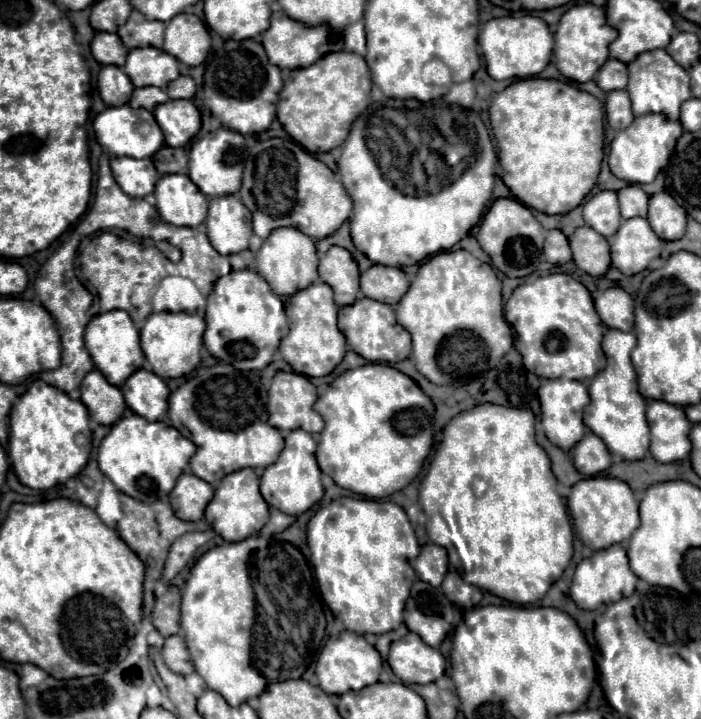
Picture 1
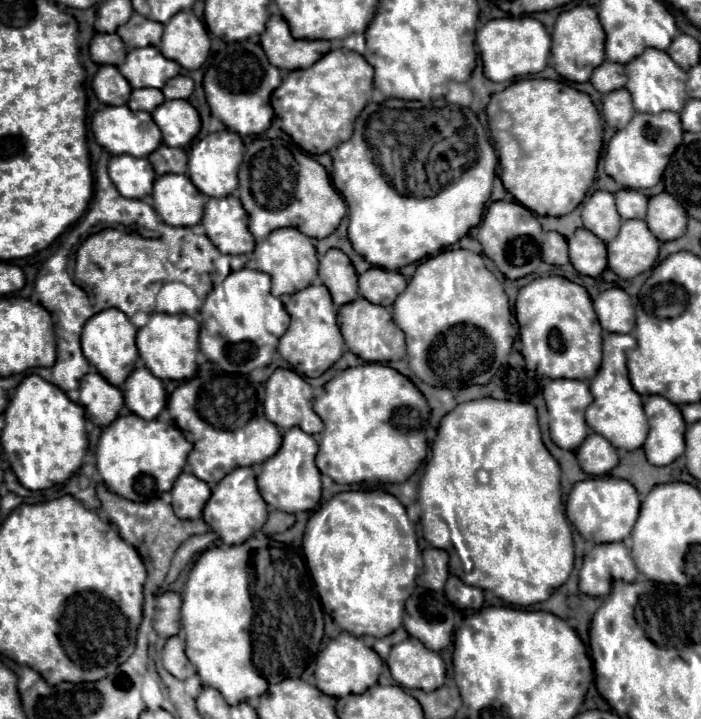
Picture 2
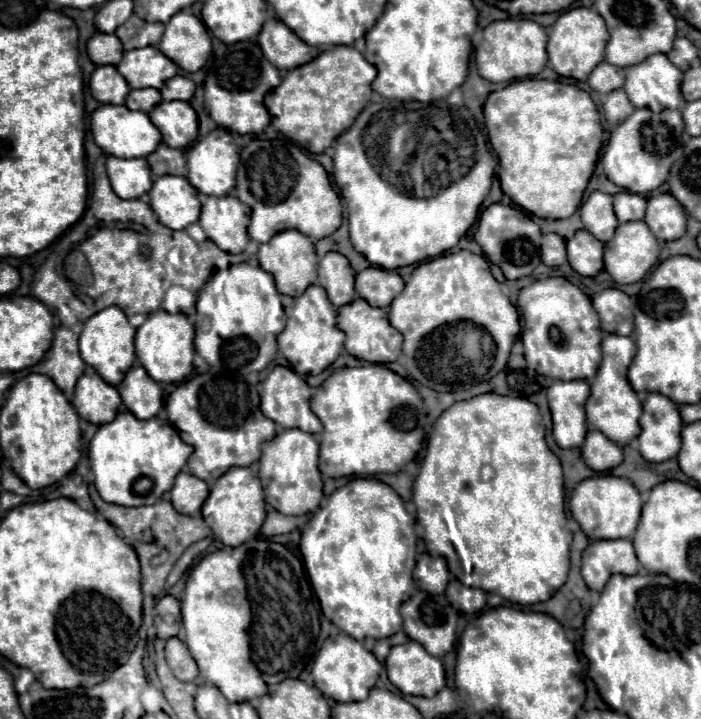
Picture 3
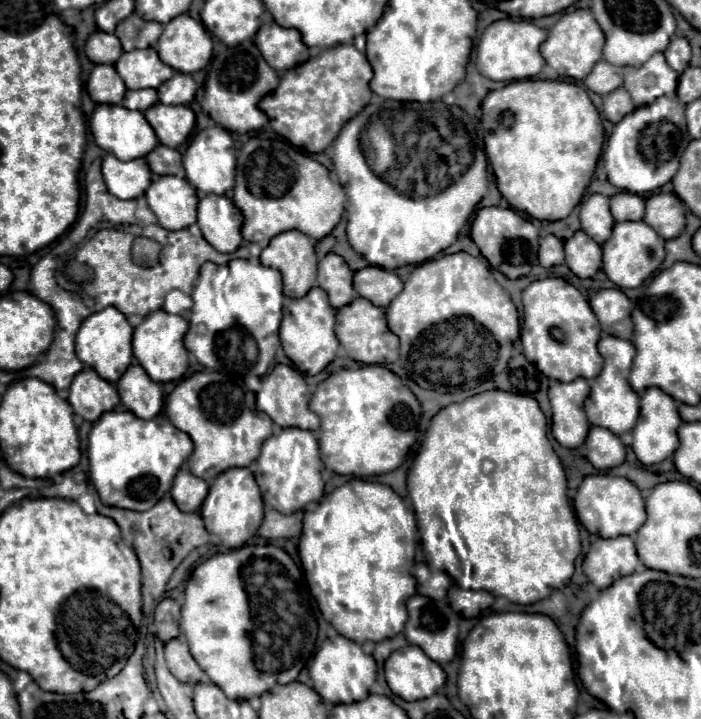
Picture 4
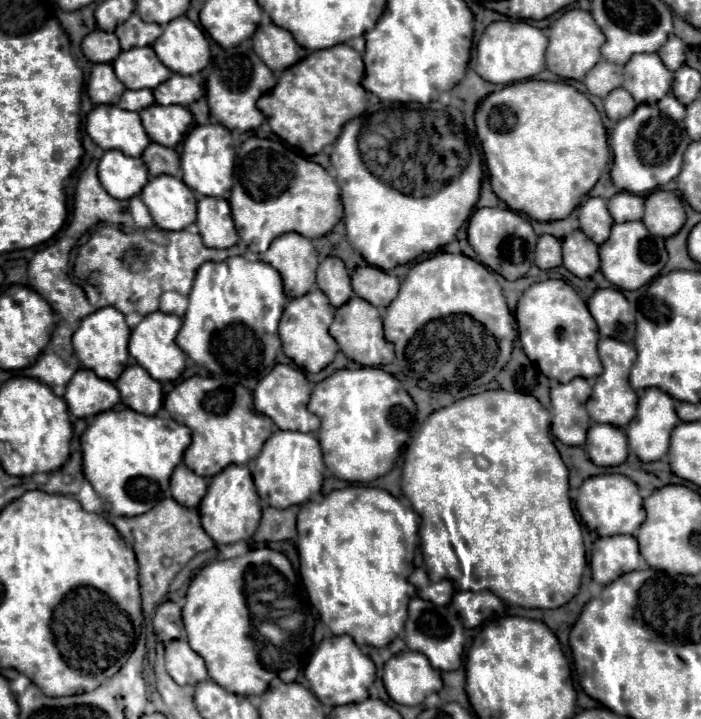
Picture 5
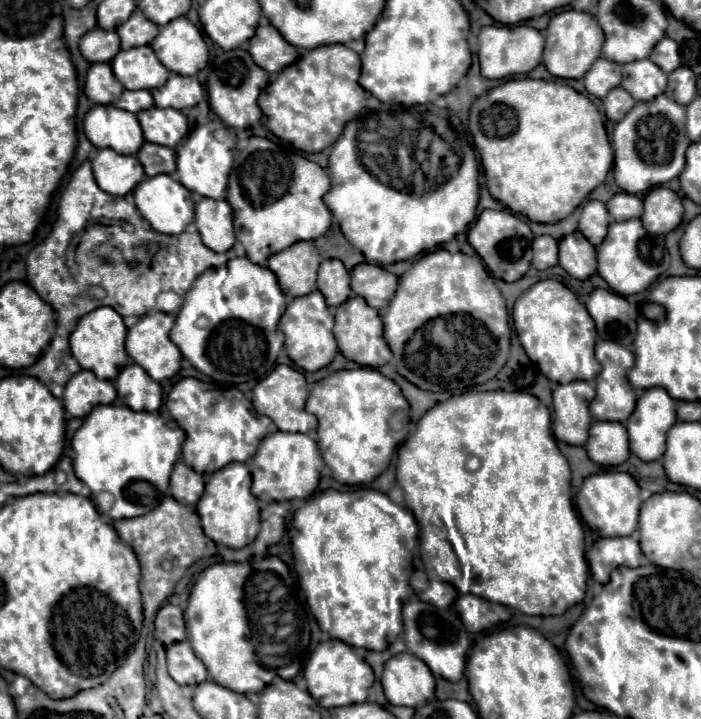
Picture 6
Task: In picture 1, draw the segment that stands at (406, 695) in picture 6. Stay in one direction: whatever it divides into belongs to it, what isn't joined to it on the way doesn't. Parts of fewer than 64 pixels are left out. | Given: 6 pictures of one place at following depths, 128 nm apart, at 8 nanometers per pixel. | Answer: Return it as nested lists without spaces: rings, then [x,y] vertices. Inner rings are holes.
[[[408,632],[390,646],[388,664],[404,684],[430,684],[444,674],[444,656]]]

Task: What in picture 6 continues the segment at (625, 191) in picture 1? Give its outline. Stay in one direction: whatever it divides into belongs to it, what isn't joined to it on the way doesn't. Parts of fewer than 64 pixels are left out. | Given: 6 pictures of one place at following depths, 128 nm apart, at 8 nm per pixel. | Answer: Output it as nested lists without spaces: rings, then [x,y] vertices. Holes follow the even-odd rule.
[[[620,192],[620,194],[614,194],[606,202],[606,208],[608,208],[612,220],[616,220],[616,222],[624,222],[624,220],[630,220],[630,218],[640,218],[642,216],[642,198],[632,196],[628,192]]]

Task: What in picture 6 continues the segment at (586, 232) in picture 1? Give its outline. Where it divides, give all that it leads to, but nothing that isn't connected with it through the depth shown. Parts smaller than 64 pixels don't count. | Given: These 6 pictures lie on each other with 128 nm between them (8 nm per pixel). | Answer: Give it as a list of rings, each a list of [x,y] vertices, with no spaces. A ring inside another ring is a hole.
[[[582,232],[564,236],[560,242],[560,266],[576,280],[586,280],[596,272],[596,250]]]

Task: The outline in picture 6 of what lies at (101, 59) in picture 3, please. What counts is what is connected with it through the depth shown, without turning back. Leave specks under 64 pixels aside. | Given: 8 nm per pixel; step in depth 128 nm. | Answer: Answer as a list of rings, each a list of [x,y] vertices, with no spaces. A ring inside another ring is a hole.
[[[94,28],[80,40],[80,52],[88,62],[110,62],[120,50],[120,38],[114,30]]]

